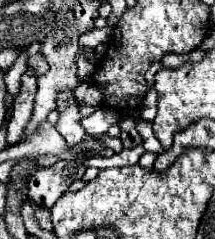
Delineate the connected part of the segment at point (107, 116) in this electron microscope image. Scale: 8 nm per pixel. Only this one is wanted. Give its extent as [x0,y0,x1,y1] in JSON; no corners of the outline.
[81,108,118,136]

